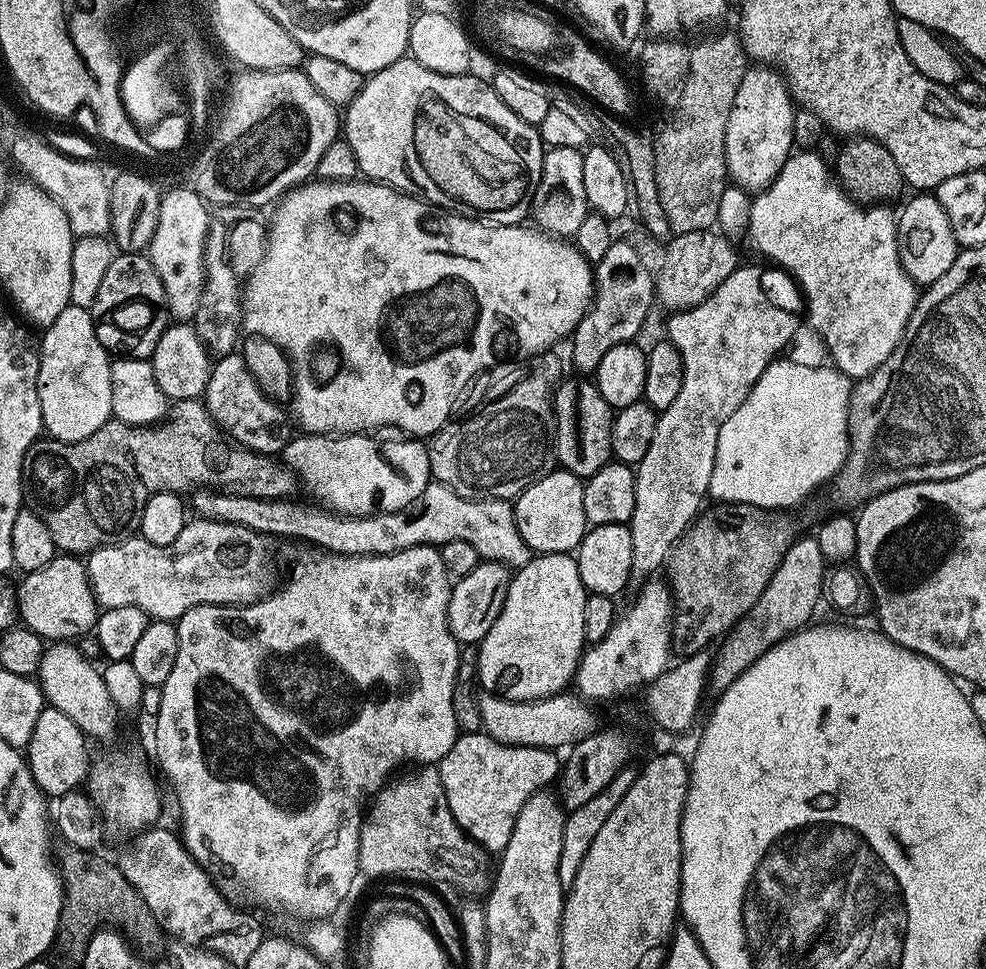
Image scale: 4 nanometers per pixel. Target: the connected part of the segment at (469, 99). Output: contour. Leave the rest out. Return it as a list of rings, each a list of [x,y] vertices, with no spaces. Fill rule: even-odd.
[[[411,58],[395,60],[390,66],[371,73],[365,79],[364,89],[346,109],[348,117],[345,115],[342,120],[342,136],[347,140],[350,150],[354,150],[356,166],[361,177],[374,180],[377,184],[390,184],[401,190],[415,190],[428,203],[435,204],[438,208],[447,208],[449,212],[459,212],[461,216],[470,216],[493,224],[520,224],[523,216],[527,217],[532,210],[532,200],[542,178],[546,145],[540,138],[537,125],[522,122],[522,118],[518,118],[518,114],[514,114],[514,110],[510,110],[510,106],[506,106],[502,98],[498,98],[487,79],[479,80],[472,75],[447,76],[434,70],[426,70],[426,66]]]

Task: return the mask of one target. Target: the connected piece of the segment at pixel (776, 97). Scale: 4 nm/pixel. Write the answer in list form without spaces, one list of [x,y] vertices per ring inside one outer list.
[[[754,66],[745,71],[726,122],[724,161],[731,183],[747,194],[765,191],[792,154],[796,110],[787,83],[777,71]]]

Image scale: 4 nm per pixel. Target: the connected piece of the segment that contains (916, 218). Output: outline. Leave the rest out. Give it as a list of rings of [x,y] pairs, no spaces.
[[[916,194],[912,201],[898,212],[896,221],[896,253],[900,259],[900,265],[904,273],[908,275],[912,283],[917,286],[927,286],[938,282],[950,266],[954,266],[954,258],[958,251],[958,245],[954,234],[950,230],[950,224],[946,214],[942,210],[935,195]]]

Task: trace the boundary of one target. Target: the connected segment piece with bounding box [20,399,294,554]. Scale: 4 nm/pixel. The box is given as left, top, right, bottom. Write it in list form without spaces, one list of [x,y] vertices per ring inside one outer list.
[[[199,399],[175,401],[170,408],[171,414],[172,420],[164,418],[151,426],[127,424],[109,418],[85,440],[68,444],[65,440],[38,438],[29,446],[20,479],[22,496],[27,507],[36,512],[42,522],[46,522],[50,538],[54,538],[61,553],[91,554],[95,548],[127,540],[139,529],[147,502],[159,492],[187,494],[197,490],[215,490],[220,494],[253,496],[259,500],[279,500],[291,493],[288,491],[294,485],[293,475],[271,455],[251,452],[229,440],[212,421]]]

